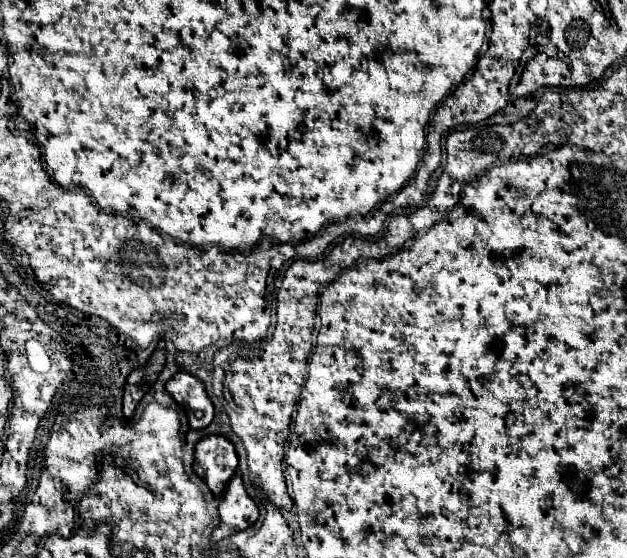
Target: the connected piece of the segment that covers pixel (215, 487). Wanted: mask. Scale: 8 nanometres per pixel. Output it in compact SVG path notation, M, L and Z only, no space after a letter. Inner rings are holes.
M206 436L196 444L194 472L208 484L214 496L220 496L228 480L236 474L238 454L224 436Z

